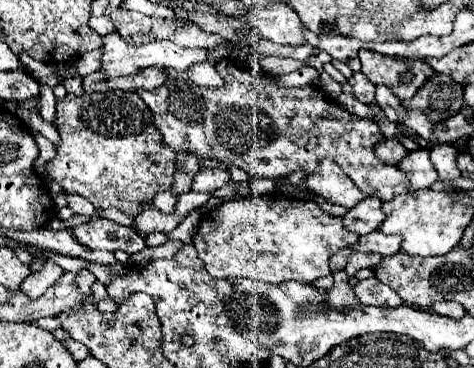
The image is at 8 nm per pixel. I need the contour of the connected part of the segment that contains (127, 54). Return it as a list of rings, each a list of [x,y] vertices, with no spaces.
[[[111,33],[103,37],[103,69],[107,73],[107,77],[119,77],[119,75],[131,75],[137,69],[143,67],[165,67],[165,69],[175,69],[175,71],[187,71],[191,69],[195,63],[199,61],[207,61],[209,59],[209,51],[207,49],[189,49],[189,47],[181,47],[175,45],[173,41],[151,41],[145,45],[129,45],[119,33]]]

